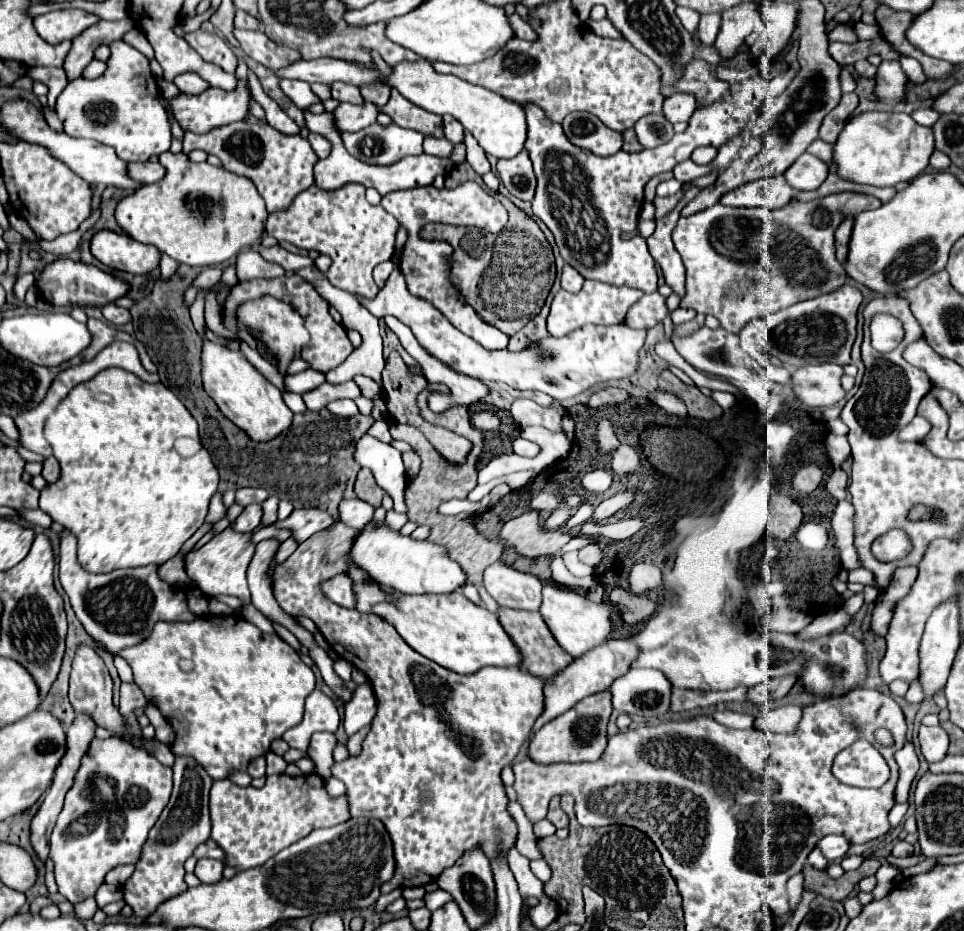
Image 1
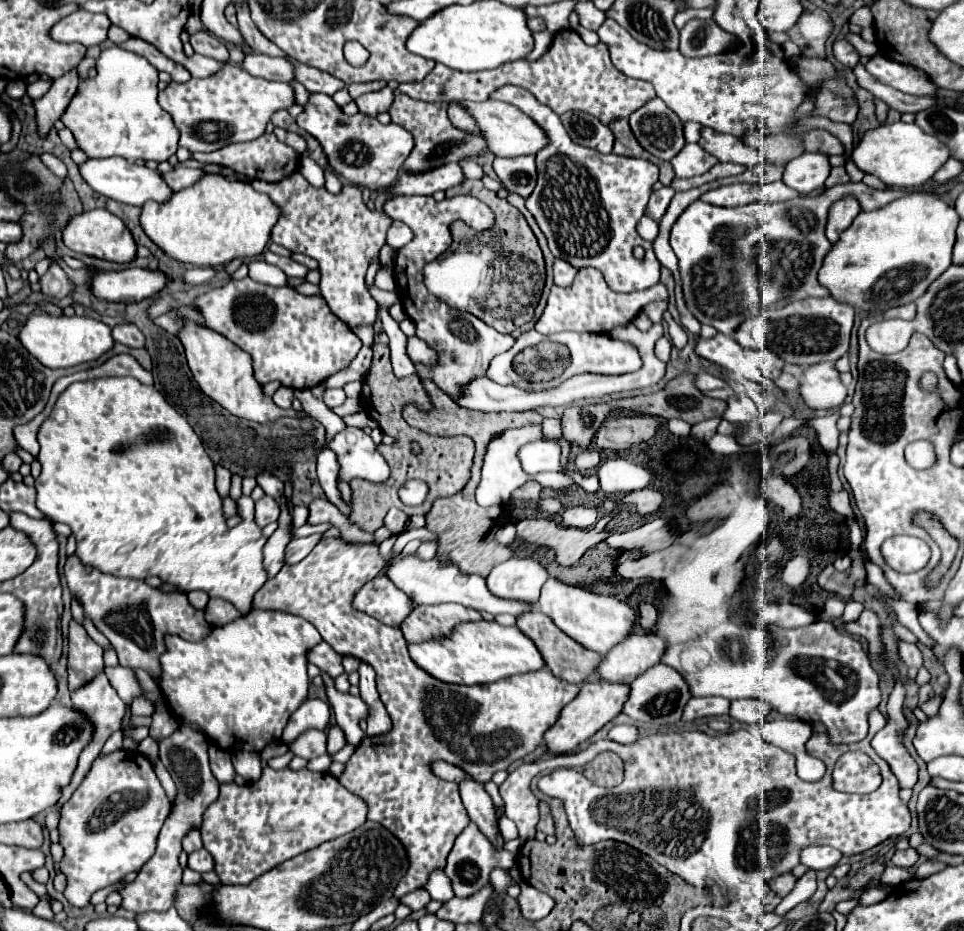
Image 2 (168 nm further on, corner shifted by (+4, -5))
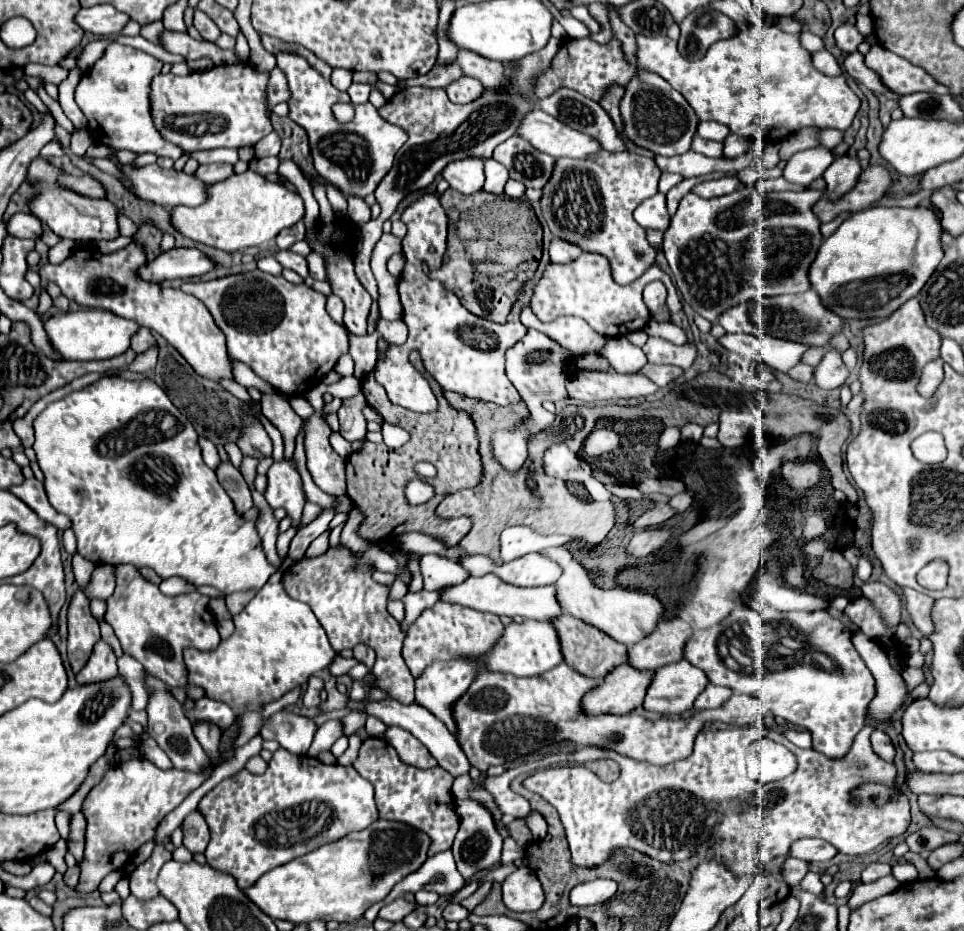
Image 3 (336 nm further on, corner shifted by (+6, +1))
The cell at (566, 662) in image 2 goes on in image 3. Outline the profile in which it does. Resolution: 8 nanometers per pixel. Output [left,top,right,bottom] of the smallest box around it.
[551,614,627,678]

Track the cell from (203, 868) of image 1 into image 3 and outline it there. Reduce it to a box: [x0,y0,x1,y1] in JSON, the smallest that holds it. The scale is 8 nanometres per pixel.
[183,810,209,854]

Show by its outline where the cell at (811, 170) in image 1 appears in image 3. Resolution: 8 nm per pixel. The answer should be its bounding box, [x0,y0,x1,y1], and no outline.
[783,146,835,186]

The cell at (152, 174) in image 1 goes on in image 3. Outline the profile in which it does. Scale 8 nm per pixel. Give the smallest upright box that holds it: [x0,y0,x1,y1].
[195,164,233,184]

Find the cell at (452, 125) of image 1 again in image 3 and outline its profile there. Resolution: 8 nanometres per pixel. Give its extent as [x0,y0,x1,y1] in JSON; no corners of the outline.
[445,76,483,104]

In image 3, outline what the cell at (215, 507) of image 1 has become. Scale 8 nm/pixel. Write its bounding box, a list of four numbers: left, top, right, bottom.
[199,438,221,470]

